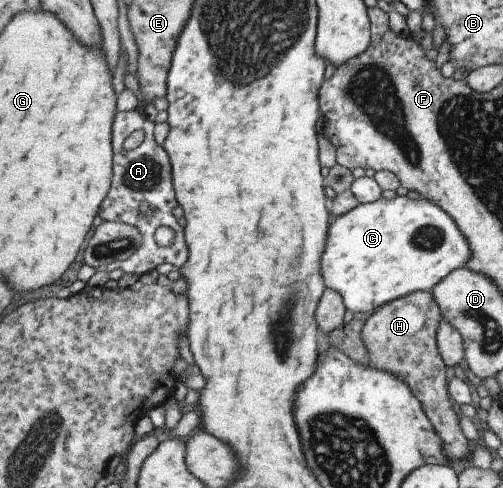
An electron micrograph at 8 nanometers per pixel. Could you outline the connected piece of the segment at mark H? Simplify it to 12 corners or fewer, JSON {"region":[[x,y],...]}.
{"region":[[429,291],[363,322],[367,366],[402,379],[448,463],[468,456]]}

